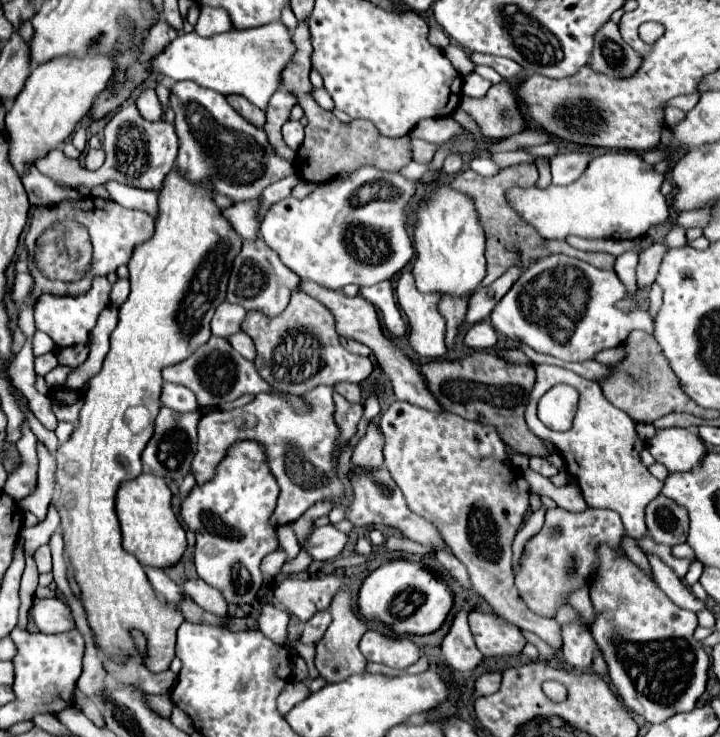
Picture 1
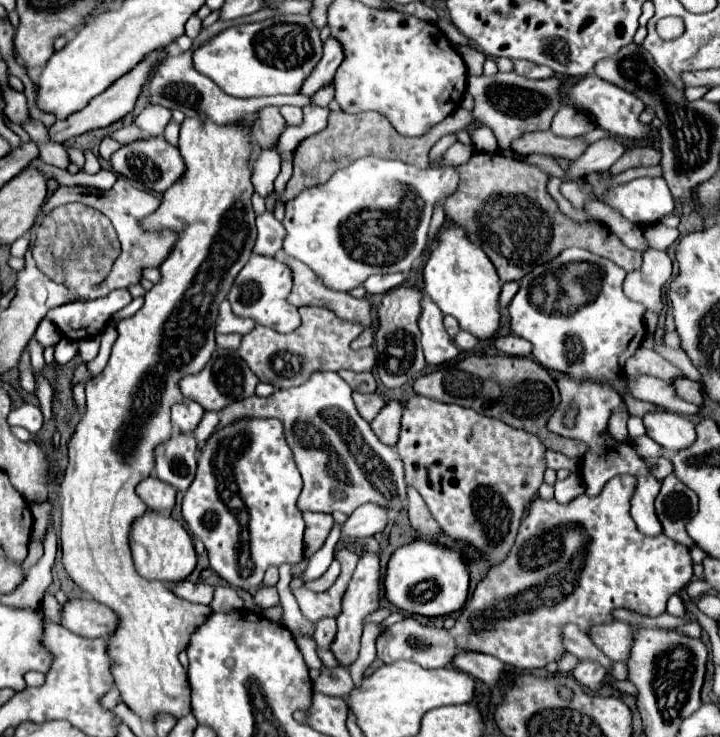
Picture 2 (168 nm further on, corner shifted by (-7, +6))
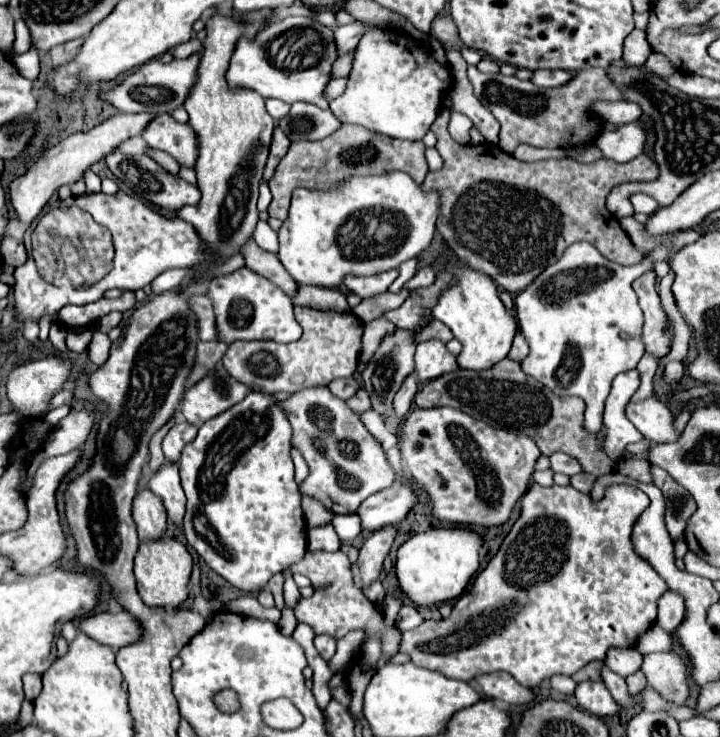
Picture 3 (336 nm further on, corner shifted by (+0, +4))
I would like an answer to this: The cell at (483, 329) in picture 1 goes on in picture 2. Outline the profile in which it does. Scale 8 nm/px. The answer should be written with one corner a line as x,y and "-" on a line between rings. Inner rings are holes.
459,332
457,338
455,338
455,344
457,344
459,348
463,348
463,350
471,350
471,348
475,348
477,338
475,338
473,334
469,334
469,332

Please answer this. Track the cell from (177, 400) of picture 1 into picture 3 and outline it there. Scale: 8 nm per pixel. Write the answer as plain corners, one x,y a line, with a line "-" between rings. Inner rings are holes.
178,420
176,426
166,434
166,438
162,442
162,450
166,454
166,462
178,464
184,446
190,444
196,438
196,432
198,432
196,426
190,426
186,420

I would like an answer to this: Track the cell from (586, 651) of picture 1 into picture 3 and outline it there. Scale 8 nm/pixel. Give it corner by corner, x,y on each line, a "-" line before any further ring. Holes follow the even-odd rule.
580,682
576,692
574,692
578,704
582,710
598,716
598,718
608,718
620,712
620,706
614,702
610,692
602,682
592,684
592,682

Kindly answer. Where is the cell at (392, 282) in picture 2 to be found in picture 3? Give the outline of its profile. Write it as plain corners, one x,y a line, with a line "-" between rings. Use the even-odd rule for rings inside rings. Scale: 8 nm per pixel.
390,270
390,272
380,272
374,276
346,276
344,278
344,286
358,294
360,298
372,298
378,296
382,292
388,290
388,286
398,278
398,270

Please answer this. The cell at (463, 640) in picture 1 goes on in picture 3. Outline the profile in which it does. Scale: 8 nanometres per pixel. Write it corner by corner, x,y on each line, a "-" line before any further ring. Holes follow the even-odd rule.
494,672
494,674
484,674
474,678
474,686
482,690
486,698
494,700
504,700
508,704
528,704
536,698
536,694
528,688
522,688
510,674

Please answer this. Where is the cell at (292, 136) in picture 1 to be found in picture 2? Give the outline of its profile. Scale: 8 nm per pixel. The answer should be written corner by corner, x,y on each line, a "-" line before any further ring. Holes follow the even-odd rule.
281,106
281,116
287,120
289,126
301,126
303,124
303,110
295,106

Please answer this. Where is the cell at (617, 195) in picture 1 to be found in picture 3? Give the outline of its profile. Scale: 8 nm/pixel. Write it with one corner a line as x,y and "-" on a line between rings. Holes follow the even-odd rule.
634,194
630,198
632,206
634,206
634,212
642,212
642,214
654,214
658,210
658,202
654,198
650,198
648,194

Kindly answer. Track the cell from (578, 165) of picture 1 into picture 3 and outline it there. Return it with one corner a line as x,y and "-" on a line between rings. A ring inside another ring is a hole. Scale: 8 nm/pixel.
640,120
622,124
616,132
602,132
596,140
596,146
602,150
604,158
612,158
616,162
628,162
644,152
646,130

